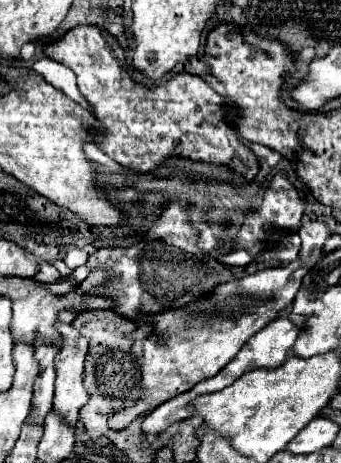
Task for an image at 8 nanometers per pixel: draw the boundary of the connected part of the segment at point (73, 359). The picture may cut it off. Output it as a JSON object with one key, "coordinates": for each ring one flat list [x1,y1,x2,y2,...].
{"coordinates":[[67,337,63,349,55,357,55,397,53,409,65,419,65,423,75,425,79,407,89,401,89,393,83,389,83,361,87,355,87,339]]}

